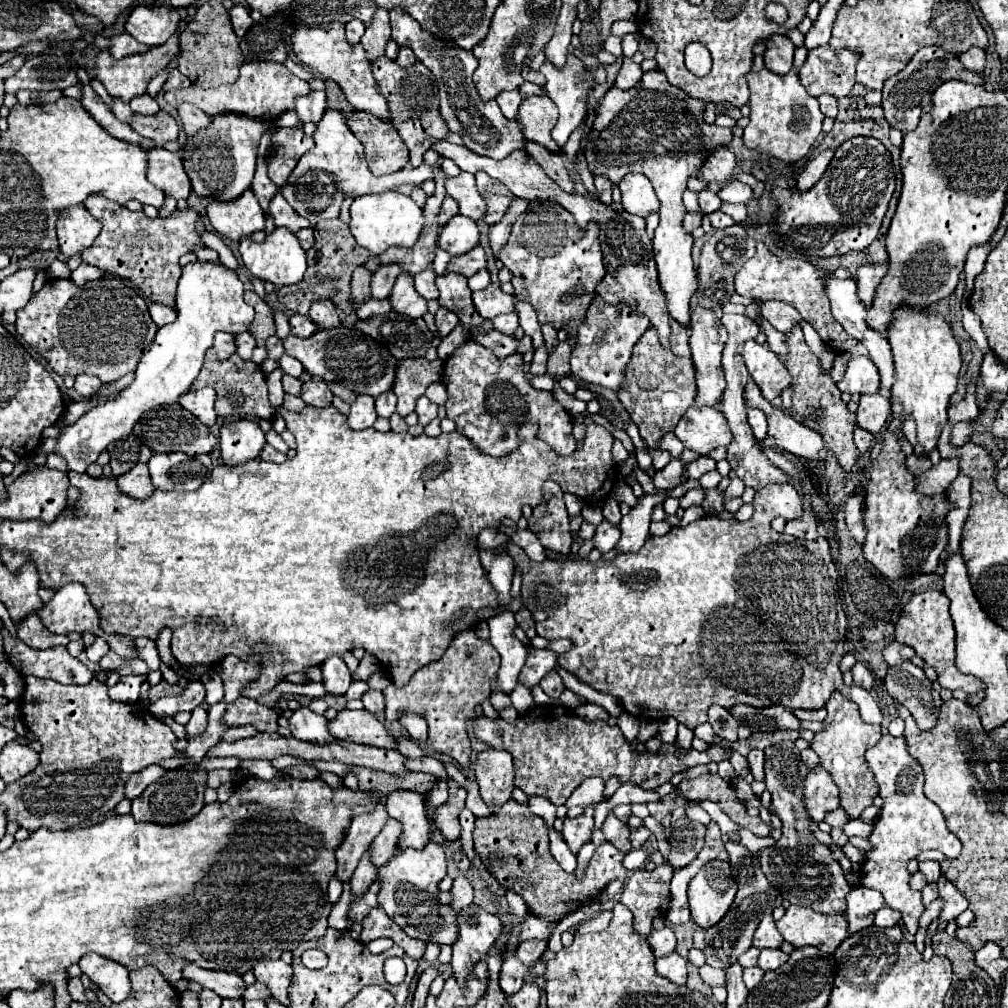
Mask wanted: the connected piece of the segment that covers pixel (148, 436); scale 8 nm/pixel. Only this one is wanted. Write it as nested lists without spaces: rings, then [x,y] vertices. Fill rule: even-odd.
[[[172,403],[172,405],[164,405],[160,409],[150,409],[142,415],[142,419],[134,425],[134,435],[146,445],[150,447],[152,453],[174,453],[174,451],[182,451],[190,457],[202,455],[202,453],[212,453],[216,449],[218,439],[210,433],[210,429],[200,423],[190,411],[186,411],[180,403]]]

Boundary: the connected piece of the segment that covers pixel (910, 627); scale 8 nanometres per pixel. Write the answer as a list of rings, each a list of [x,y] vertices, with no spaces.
[[[928,589],[928,591],[912,595],[912,599],[908,601],[908,605],[904,607],[904,611],[898,619],[896,641],[912,647],[920,659],[924,659],[928,665],[932,665],[938,673],[938,683],[944,689],[950,689],[950,691],[962,689],[964,693],[978,693],[986,687],[978,677],[960,673],[956,663],[954,663],[954,659],[956,659],[956,655],[954,655],[956,635],[954,635],[952,617],[948,613],[948,597],[942,591]]]

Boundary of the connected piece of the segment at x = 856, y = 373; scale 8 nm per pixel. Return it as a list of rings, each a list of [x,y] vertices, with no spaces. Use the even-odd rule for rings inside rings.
[[[852,357],[844,379],[838,383],[842,393],[878,393],[880,375],[870,357]]]

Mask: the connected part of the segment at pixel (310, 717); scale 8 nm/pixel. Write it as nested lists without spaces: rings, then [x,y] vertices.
[[[306,705],[296,709],[288,719],[288,729],[292,737],[300,741],[312,741],[312,743],[330,743],[336,741],[328,733],[328,719],[324,715],[316,715]]]

